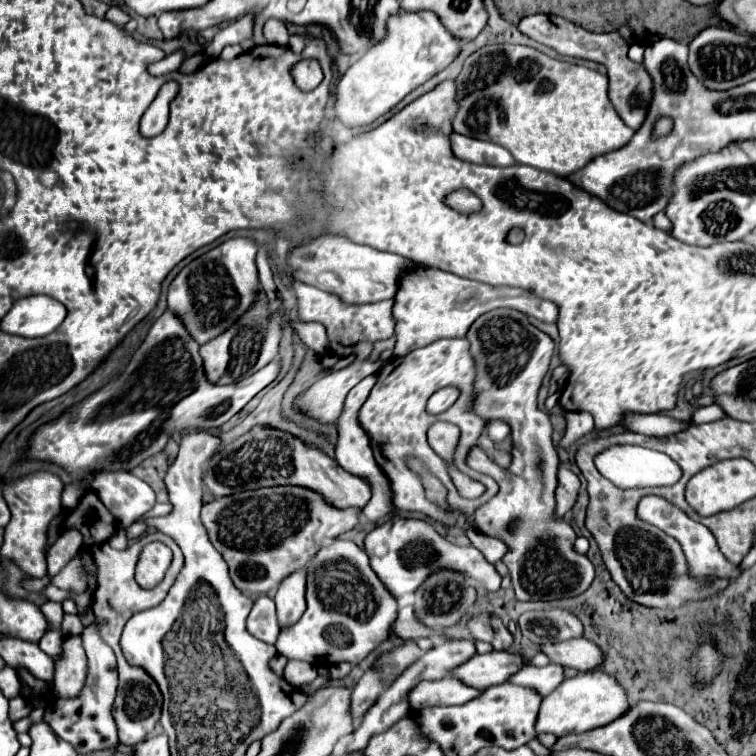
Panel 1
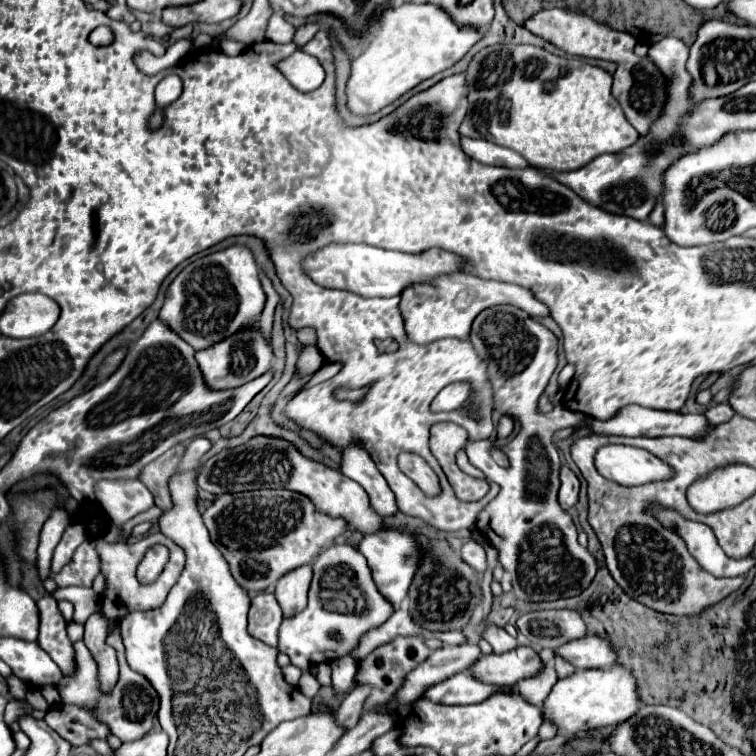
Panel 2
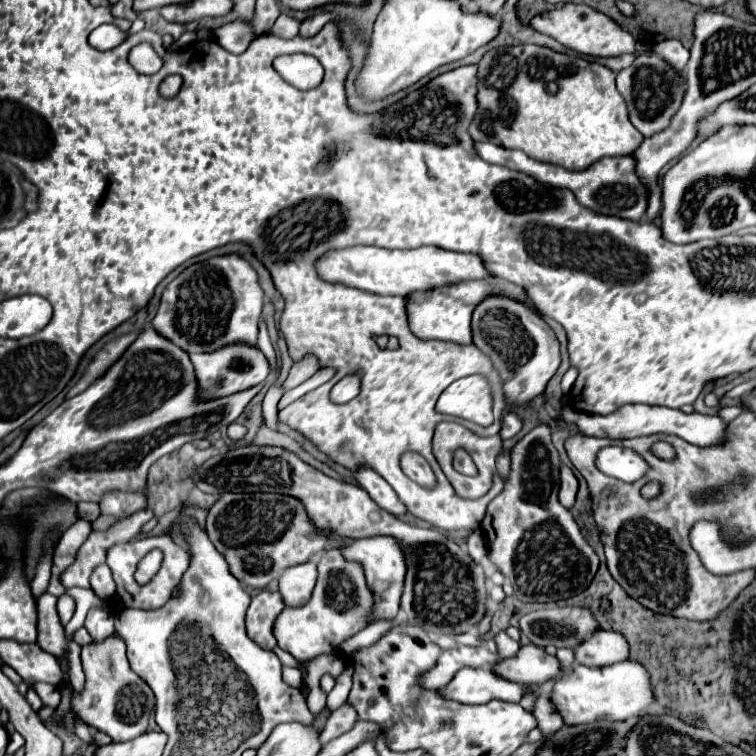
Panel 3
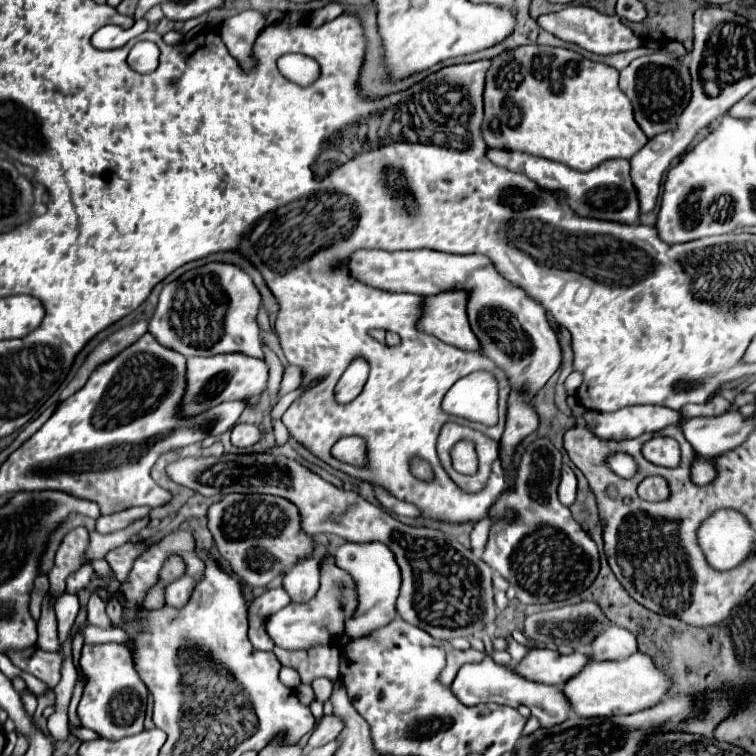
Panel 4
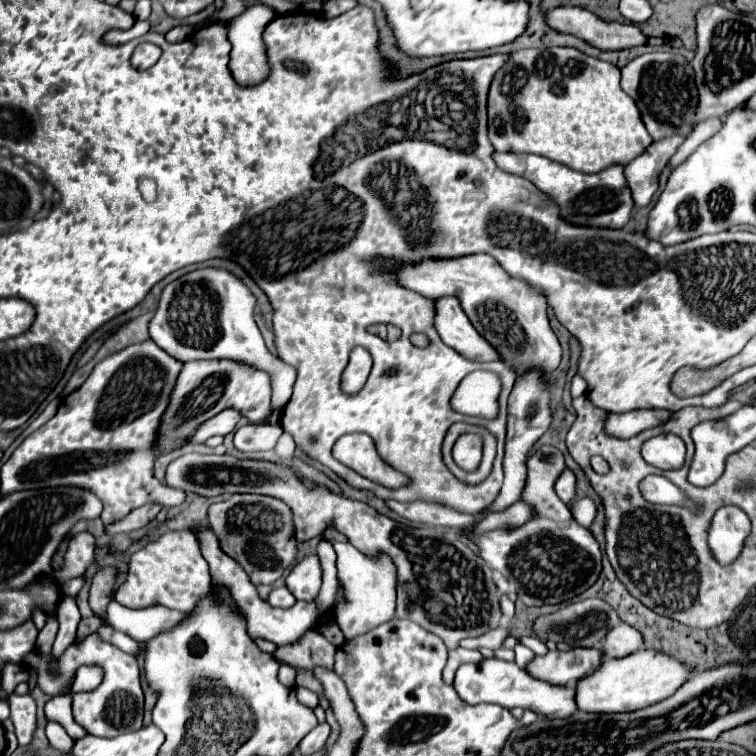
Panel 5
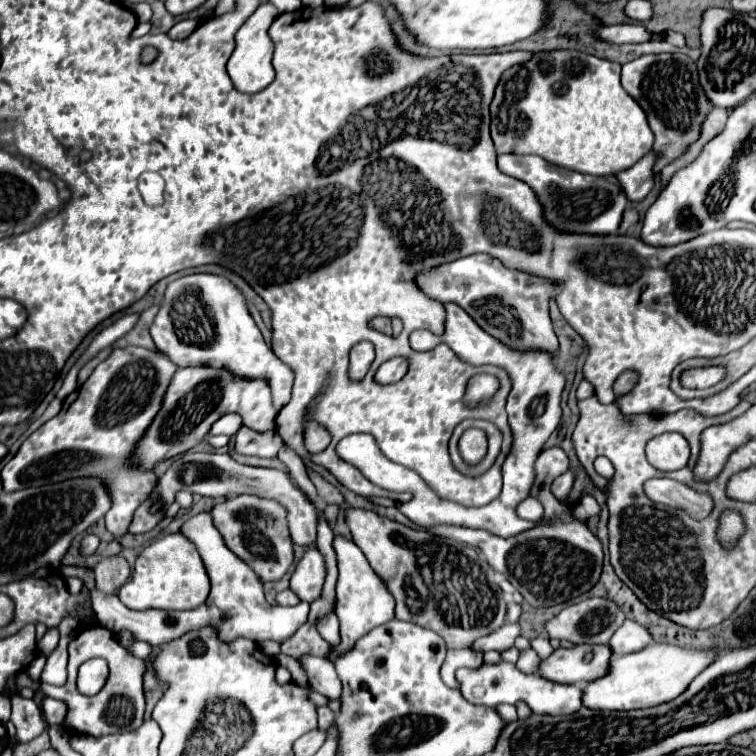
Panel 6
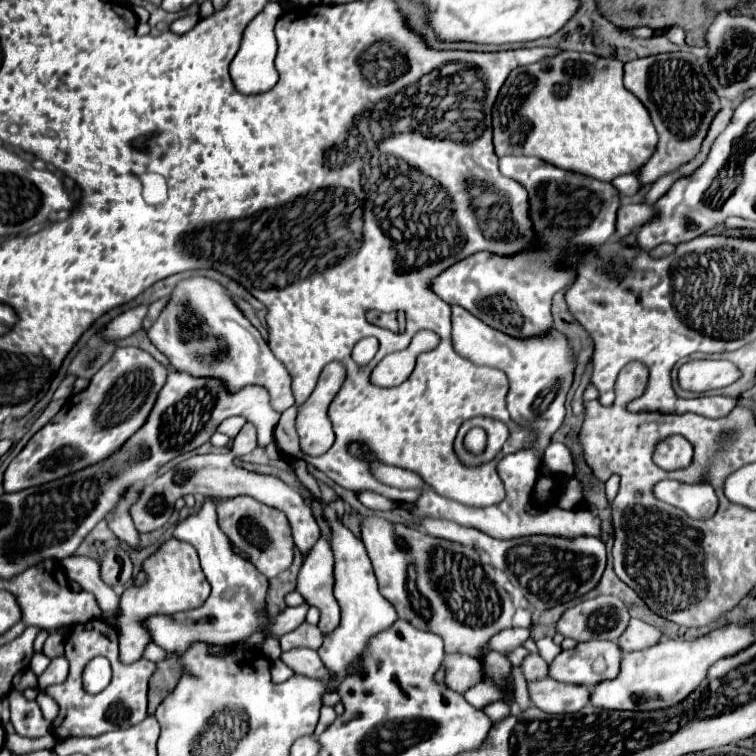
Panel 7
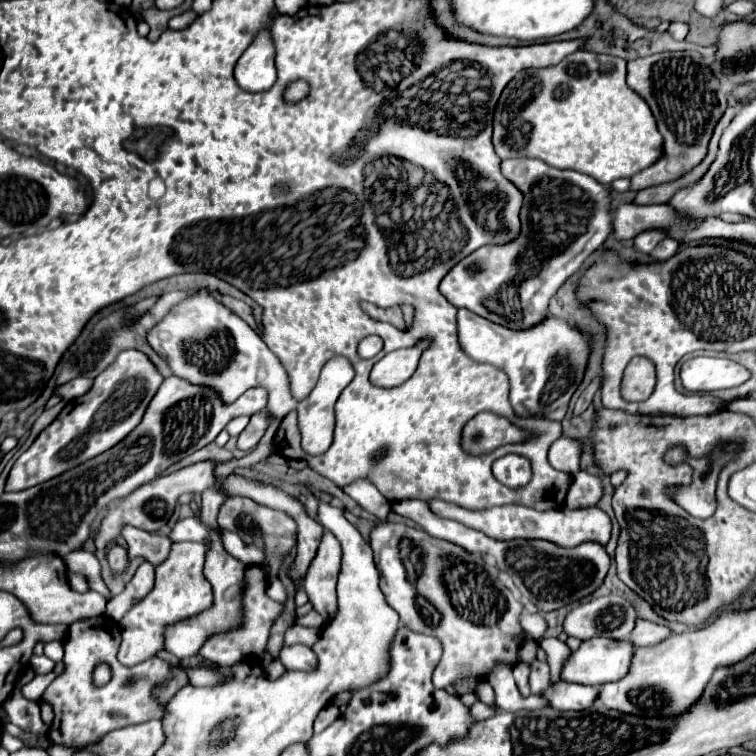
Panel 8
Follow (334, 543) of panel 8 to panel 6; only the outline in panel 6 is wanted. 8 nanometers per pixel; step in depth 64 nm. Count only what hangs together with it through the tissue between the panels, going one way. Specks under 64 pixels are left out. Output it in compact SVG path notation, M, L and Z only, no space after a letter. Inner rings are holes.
M314 548L308 550L302 560L296 564L296 570L290 578L290 590L306 602L314 602L320 596L322 584L324 584L324 558ZM334 611L321 618L316 627L322 638L330 645L337 645L340 642L339 620Z

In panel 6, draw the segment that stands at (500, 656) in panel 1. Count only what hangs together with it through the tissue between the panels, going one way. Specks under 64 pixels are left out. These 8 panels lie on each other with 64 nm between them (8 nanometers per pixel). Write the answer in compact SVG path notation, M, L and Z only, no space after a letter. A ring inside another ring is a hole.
M582 644L574 648L556 648L548 660L540 662L536 674L558 684L584 686L606 674L610 648L598 644Z

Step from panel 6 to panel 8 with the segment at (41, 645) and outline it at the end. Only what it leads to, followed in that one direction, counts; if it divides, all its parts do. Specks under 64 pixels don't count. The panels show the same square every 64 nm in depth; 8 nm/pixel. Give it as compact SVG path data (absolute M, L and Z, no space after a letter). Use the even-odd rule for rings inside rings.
M52 640L52 642L46 642L44 646L44 654L54 660L54 662L60 662L62 656L64 656L64 648L62 648L62 642L60 640Z

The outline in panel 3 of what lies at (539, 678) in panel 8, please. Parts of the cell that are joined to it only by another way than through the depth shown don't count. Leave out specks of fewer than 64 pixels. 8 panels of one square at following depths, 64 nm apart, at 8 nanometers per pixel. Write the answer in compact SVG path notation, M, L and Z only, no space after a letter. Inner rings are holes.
M498 632L498 634L494 636L494 642L496 642L498 654L500 654L502 658L506 658L506 656L516 656L516 652L518 652L518 648L520 648L520 644L518 644L516 640L512 640L506 632Z

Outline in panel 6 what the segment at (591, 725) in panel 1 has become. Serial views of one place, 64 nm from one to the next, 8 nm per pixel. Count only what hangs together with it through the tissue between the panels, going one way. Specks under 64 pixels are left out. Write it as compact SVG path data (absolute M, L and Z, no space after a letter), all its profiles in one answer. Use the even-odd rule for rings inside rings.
M648 644L646 648L612 658L608 672L582 690L582 706L592 710L636 710L674 700L710 664L716 652L678 648L674 644Z

